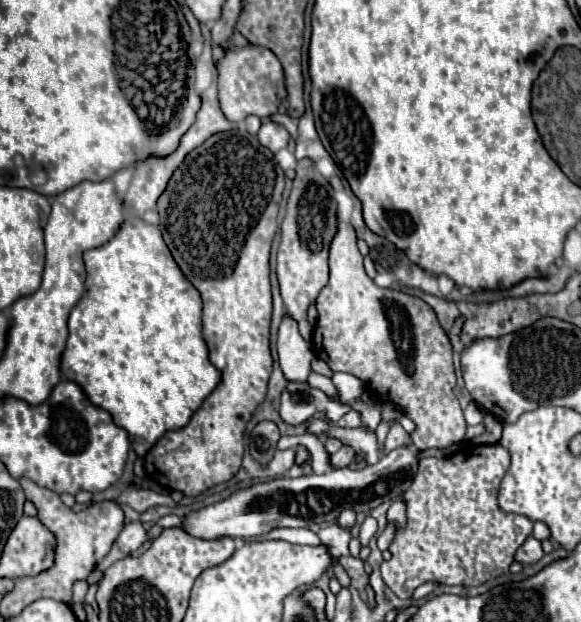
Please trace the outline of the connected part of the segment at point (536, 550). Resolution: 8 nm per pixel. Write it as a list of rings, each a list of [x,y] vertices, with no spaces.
[[[529,536],[515,552],[515,560],[521,562],[521,564],[533,564],[537,562],[539,558],[543,556],[543,548],[541,548],[541,542],[535,540],[533,536]]]

